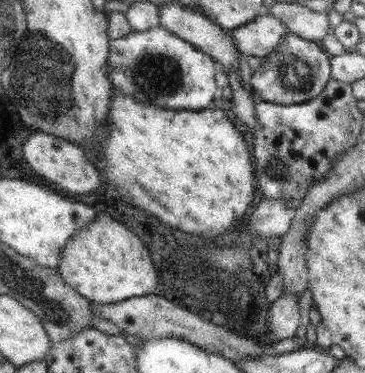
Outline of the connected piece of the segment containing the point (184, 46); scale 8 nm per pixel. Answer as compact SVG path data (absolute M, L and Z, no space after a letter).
M162 27L149 28L145 31L133 32L117 39L109 39L109 80L113 89L126 94L146 105L173 110L199 111L206 108L214 96L214 62L189 41L174 36Z

